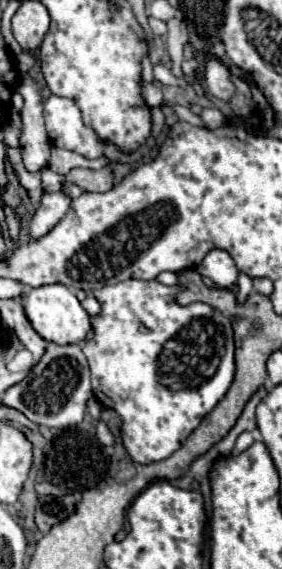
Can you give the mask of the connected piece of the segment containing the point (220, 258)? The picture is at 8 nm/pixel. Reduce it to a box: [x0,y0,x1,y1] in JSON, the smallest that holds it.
[196,249,238,289]

